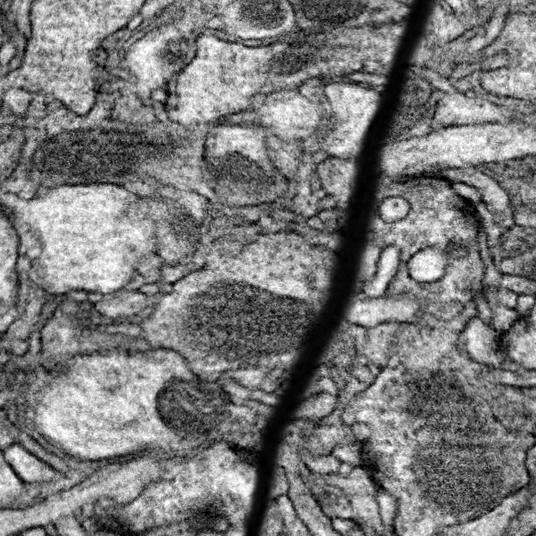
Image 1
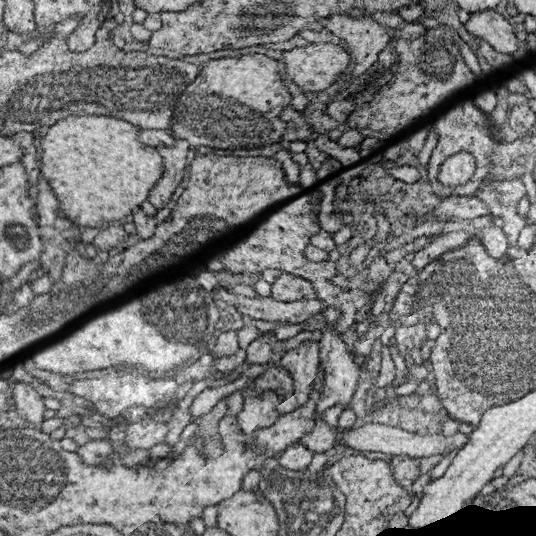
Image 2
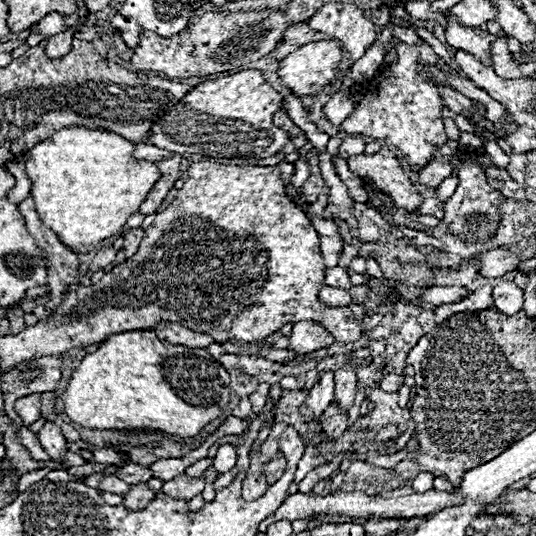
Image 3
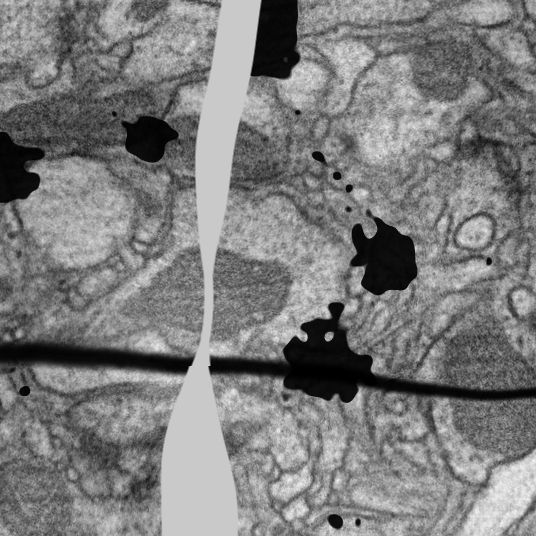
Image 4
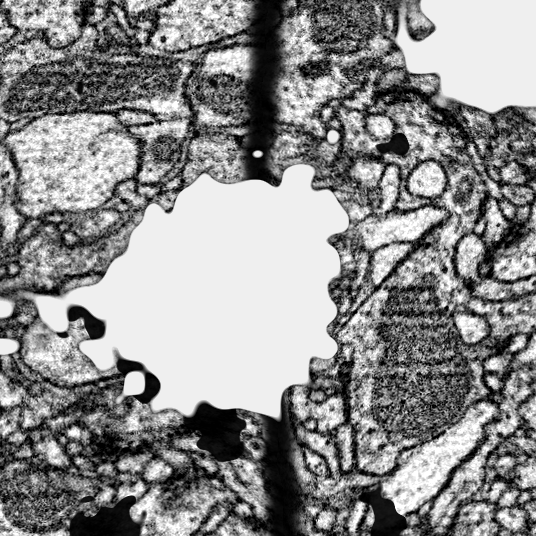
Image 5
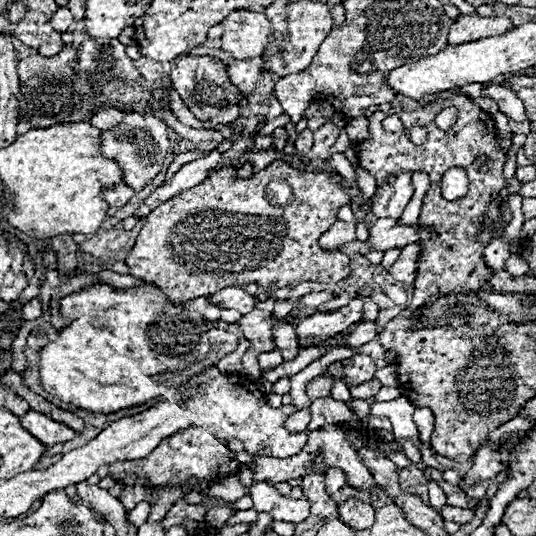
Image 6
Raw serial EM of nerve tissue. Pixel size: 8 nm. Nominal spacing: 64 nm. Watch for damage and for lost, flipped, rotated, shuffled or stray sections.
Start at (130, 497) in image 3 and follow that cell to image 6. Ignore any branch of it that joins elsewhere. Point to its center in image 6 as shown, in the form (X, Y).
(152, 535)

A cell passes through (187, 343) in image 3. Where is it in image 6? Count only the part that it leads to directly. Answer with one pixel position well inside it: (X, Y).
(233, 298)

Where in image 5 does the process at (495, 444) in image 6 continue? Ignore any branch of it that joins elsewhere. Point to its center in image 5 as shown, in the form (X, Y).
(425, 467)

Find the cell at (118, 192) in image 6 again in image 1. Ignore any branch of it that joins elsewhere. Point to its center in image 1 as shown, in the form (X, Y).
(147, 266)

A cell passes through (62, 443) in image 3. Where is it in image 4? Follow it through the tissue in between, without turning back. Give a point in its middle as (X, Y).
(38, 438)

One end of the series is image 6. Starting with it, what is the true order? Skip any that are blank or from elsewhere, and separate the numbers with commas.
6, 1, 5, 4, 2, 3

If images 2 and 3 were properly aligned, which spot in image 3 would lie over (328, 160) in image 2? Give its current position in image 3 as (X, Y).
(328, 175)

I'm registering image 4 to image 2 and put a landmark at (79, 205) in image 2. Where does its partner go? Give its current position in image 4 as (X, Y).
(63, 253)

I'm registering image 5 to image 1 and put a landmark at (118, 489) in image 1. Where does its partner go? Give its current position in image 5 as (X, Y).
(107, 410)

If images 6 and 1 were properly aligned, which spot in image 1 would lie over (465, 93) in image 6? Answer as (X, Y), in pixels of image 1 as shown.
(445, 177)

